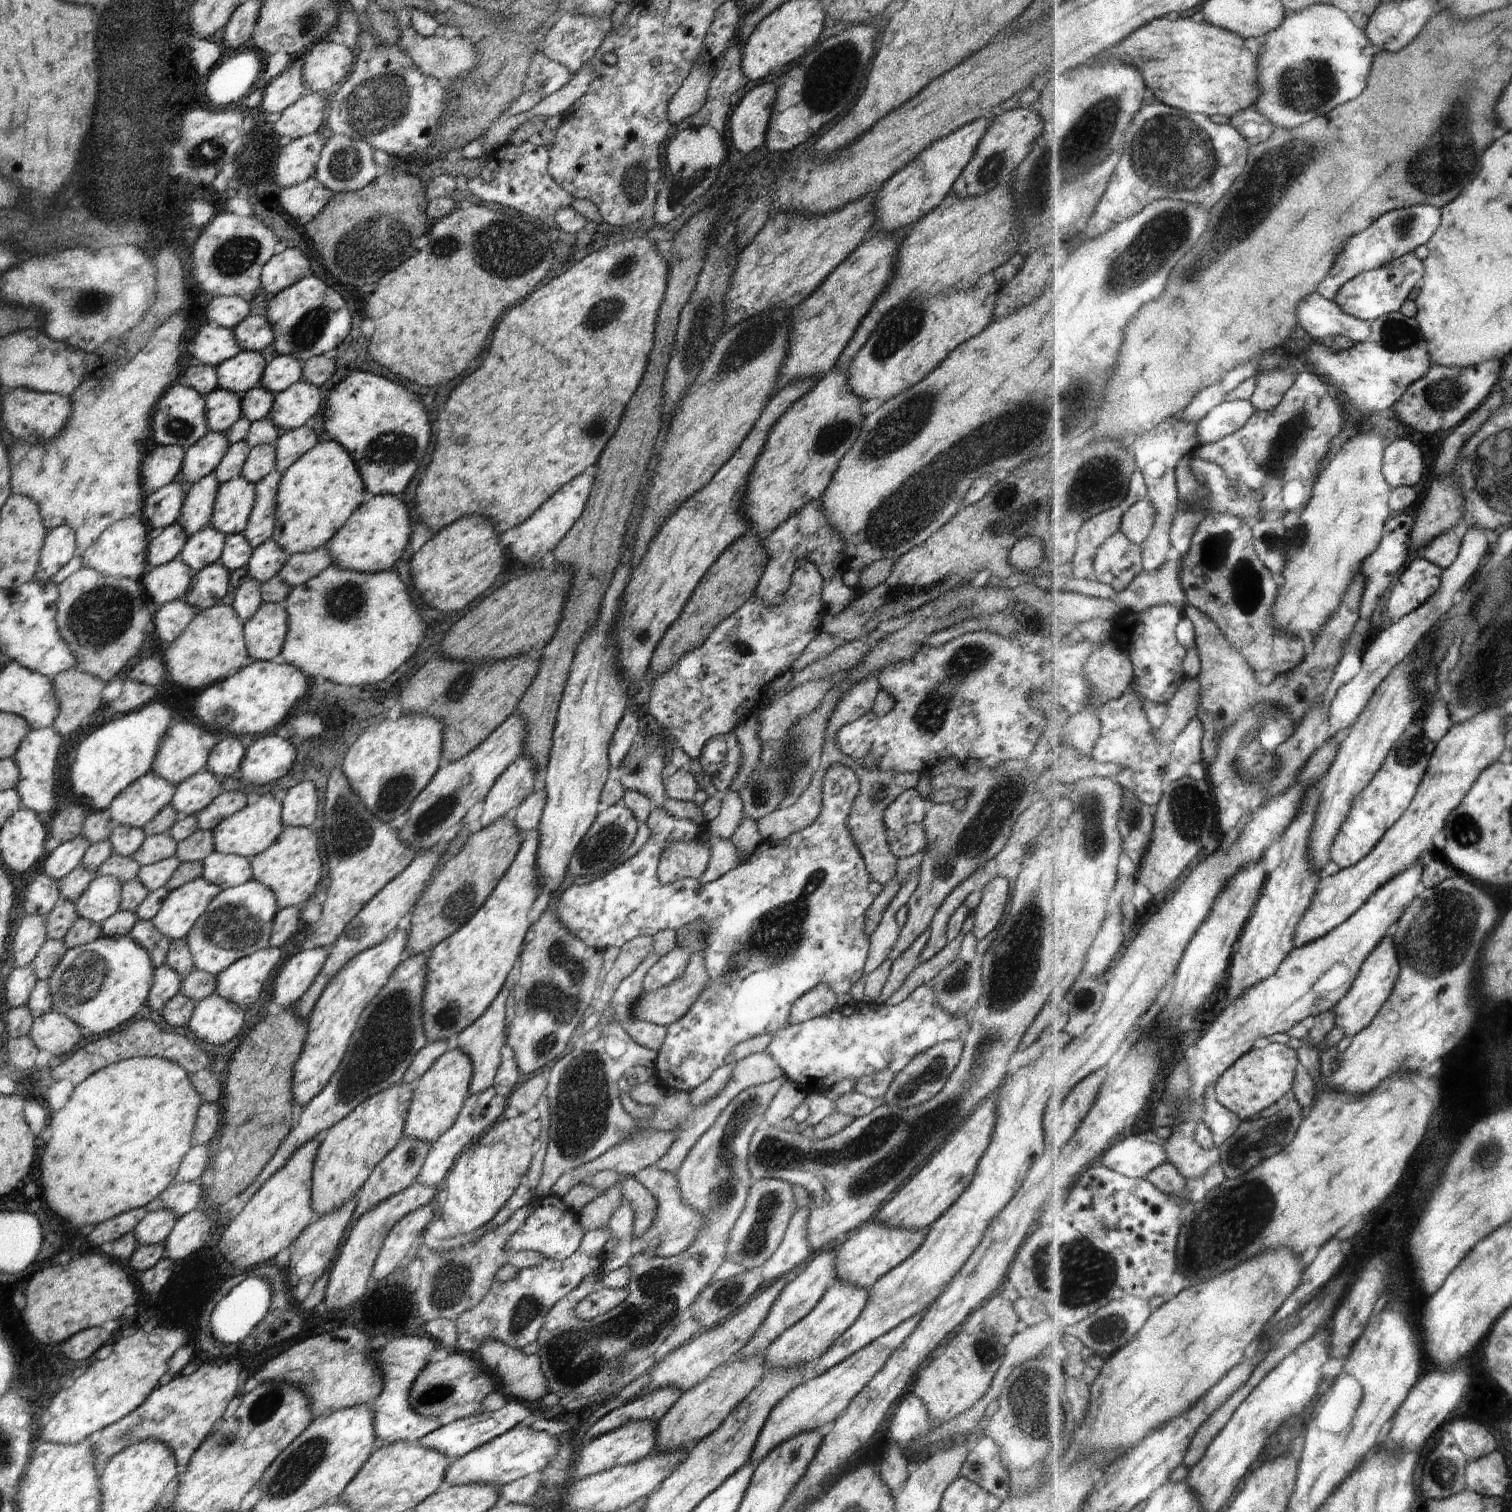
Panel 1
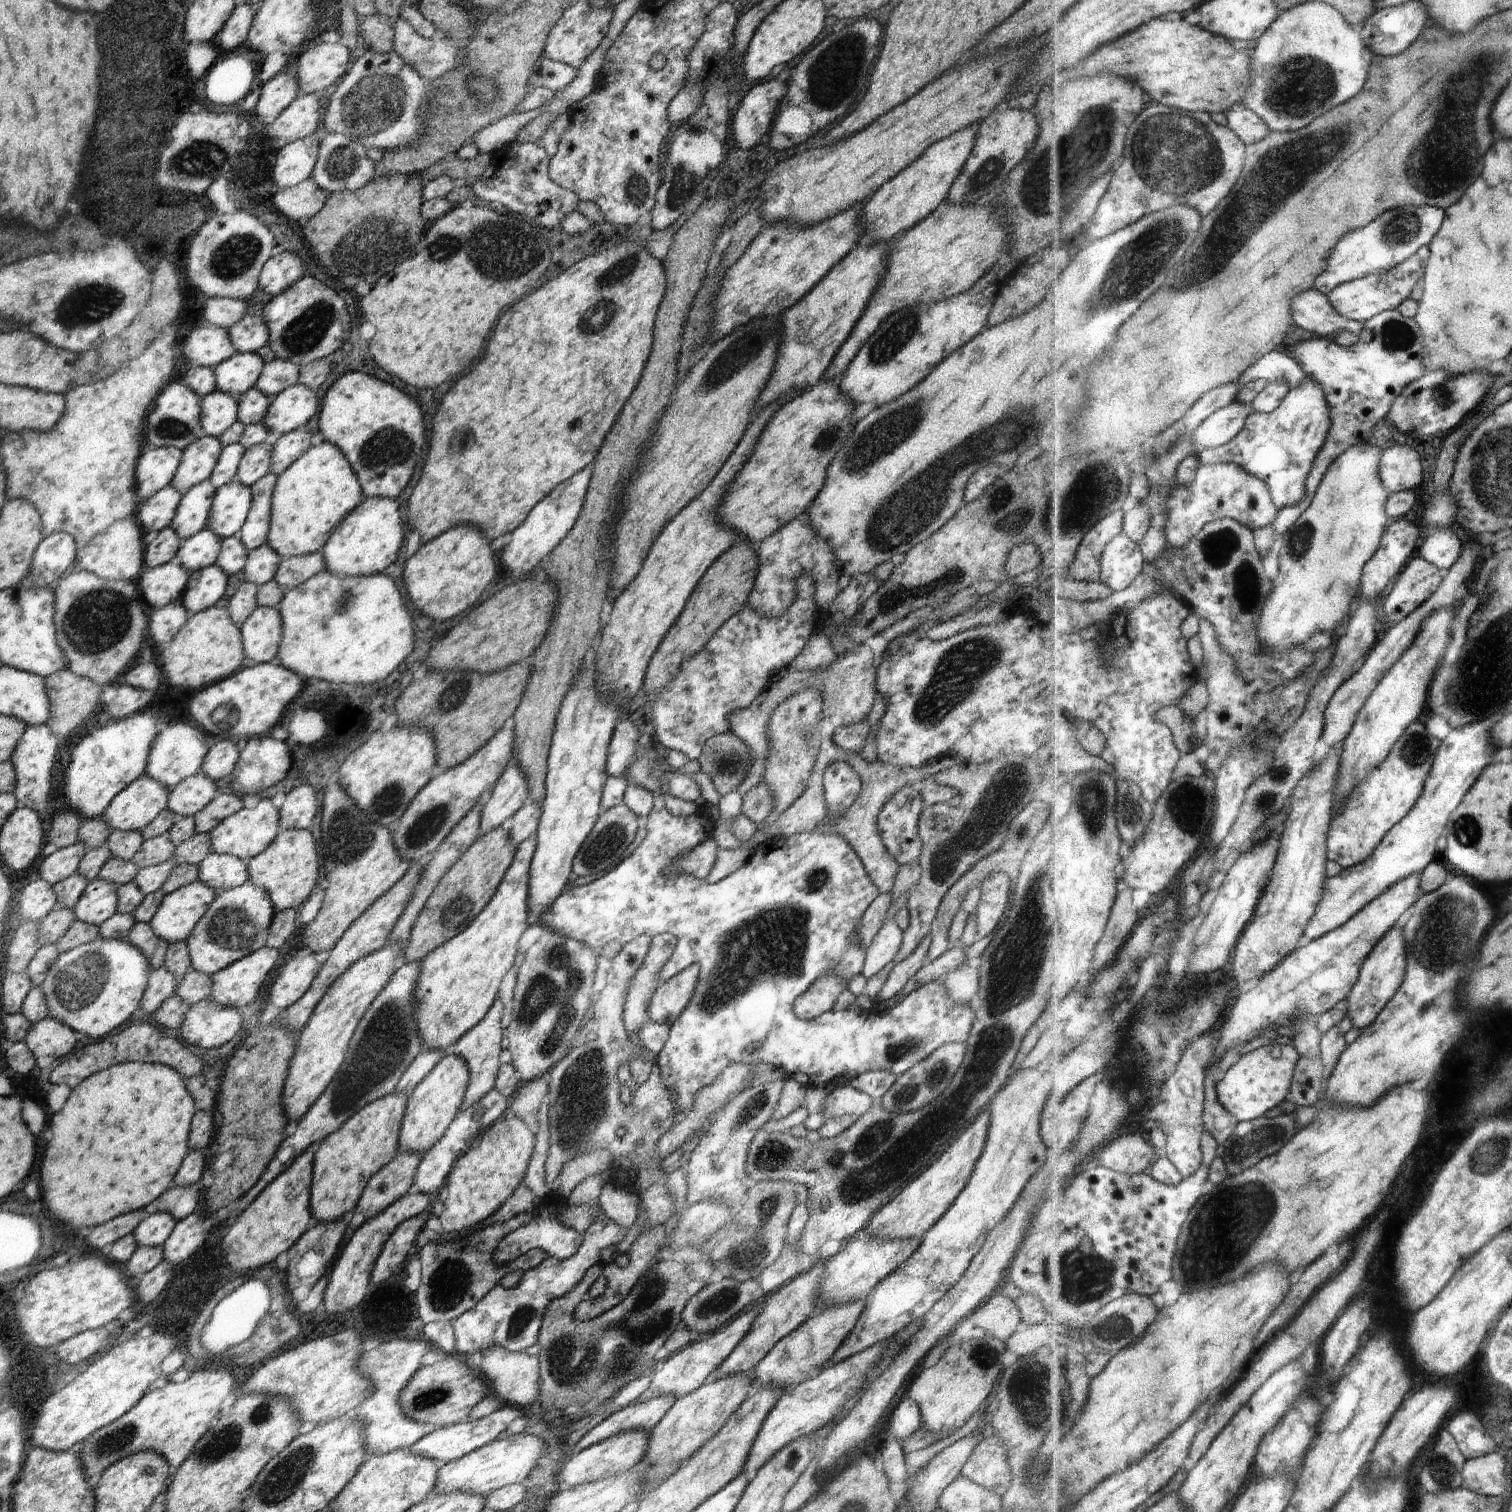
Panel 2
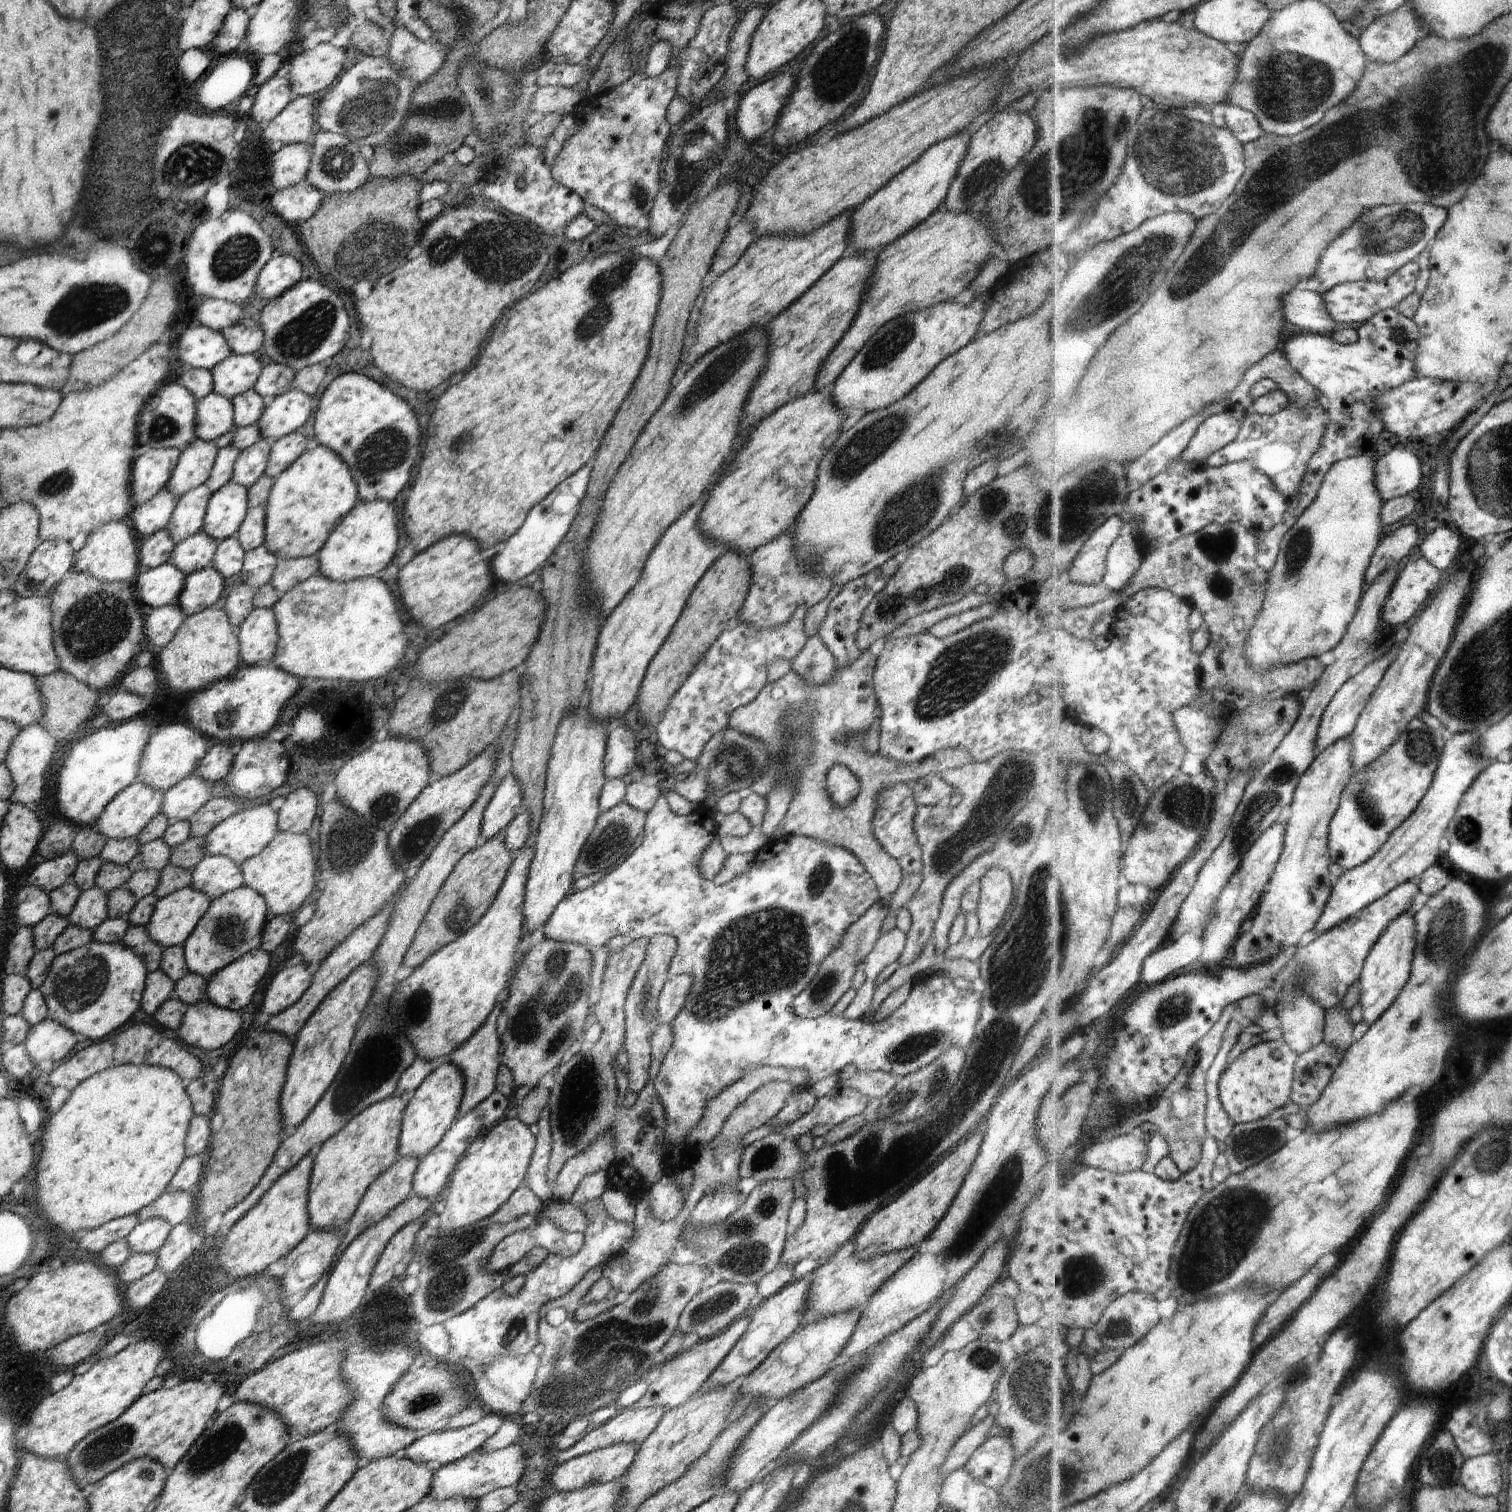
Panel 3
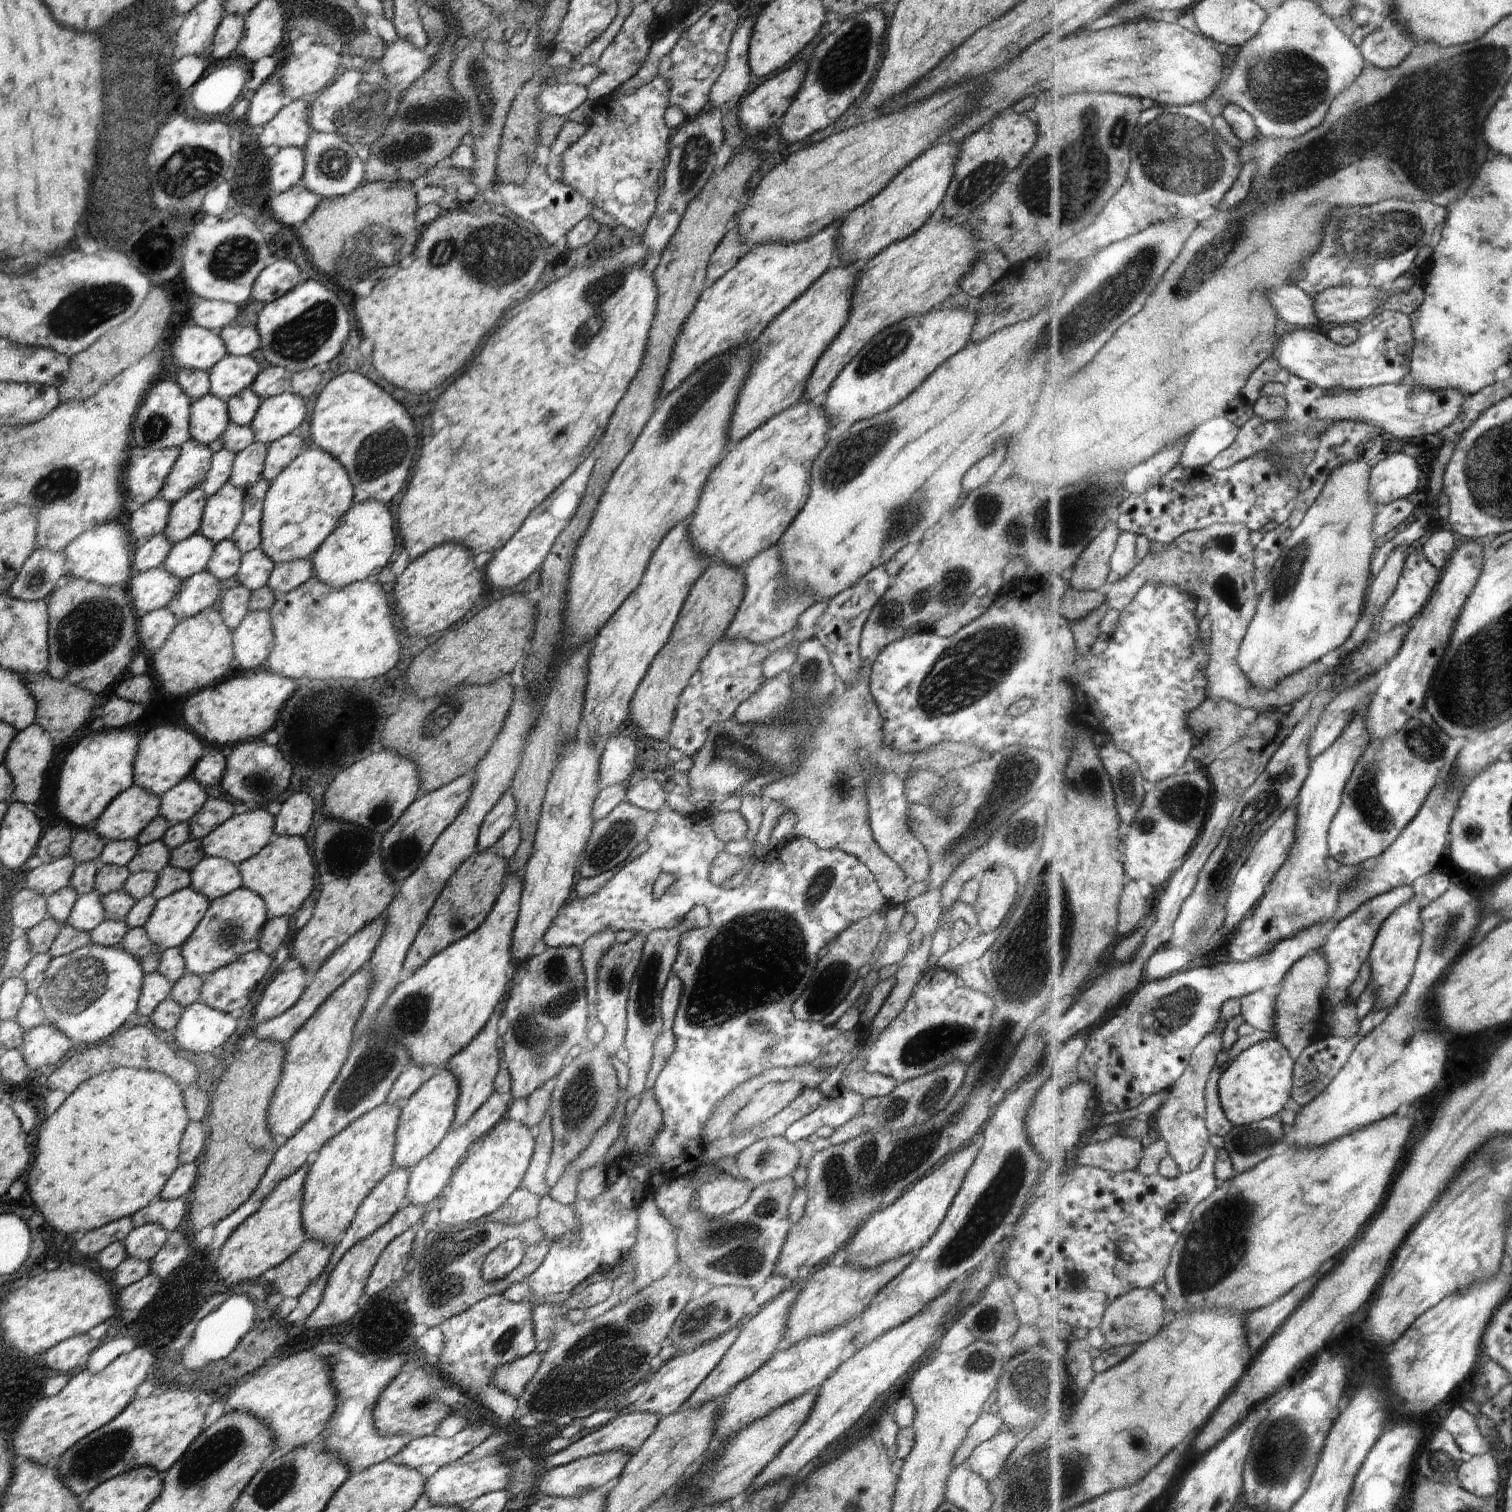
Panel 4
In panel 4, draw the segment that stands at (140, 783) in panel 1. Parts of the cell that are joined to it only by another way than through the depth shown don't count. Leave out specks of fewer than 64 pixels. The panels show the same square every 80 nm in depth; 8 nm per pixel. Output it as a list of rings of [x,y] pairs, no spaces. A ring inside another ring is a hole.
[[[132,785],[121,792],[91,825],[105,842],[135,839],[159,814],[161,797]]]

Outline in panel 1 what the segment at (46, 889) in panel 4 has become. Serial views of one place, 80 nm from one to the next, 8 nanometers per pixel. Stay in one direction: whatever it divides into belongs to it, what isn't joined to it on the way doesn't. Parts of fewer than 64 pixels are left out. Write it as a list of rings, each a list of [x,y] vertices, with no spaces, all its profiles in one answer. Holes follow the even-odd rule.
[[[76,836],[72,842],[64,842],[44,860],[44,874],[52,880],[60,881],[68,872],[81,866],[84,854],[90,847],[90,840]]]

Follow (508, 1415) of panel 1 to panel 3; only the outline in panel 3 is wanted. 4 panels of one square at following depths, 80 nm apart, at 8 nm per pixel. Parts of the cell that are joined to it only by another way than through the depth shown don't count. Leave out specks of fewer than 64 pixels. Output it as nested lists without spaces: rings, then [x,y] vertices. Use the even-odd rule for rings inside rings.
[[[490,1411],[478,1422],[453,1431],[436,1431],[416,1439],[407,1453],[402,1454],[415,1463],[427,1463],[436,1460],[440,1464],[450,1464],[481,1449],[490,1436],[494,1436],[505,1417]]]

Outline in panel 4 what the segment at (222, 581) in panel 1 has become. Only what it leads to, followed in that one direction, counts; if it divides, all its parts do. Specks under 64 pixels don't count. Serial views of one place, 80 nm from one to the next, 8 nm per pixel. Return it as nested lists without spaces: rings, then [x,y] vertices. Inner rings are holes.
[[[208,571],[193,574],[178,585],[177,595],[167,606],[179,620],[196,616],[204,609],[210,609],[222,587],[219,580]]]

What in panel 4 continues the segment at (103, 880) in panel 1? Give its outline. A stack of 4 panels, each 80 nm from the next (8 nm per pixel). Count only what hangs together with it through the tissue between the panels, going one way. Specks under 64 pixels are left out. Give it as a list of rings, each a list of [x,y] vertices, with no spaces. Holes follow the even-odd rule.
[[[92,890],[78,897],[66,924],[73,926],[76,930],[90,932],[102,921],[104,917],[100,893]]]

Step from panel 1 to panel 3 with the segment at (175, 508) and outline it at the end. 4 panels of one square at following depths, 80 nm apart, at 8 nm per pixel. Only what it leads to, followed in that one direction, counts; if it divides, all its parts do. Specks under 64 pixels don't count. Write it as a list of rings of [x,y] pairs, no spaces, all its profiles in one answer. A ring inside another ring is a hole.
[[[163,488],[149,501],[135,506],[129,517],[132,519],[132,526],[139,538],[152,536],[165,529],[176,508],[176,503],[176,497]]]

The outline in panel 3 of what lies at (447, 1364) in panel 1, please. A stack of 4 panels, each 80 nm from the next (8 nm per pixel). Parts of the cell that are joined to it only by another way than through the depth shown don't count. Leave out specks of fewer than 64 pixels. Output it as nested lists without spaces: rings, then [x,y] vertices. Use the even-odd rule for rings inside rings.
[[[438,1364],[434,1368],[418,1368],[414,1372],[408,1371],[403,1374],[392,1391],[384,1397],[381,1409],[384,1418],[395,1425],[413,1431],[426,1429],[436,1432],[446,1430],[449,1418],[464,1410],[462,1406],[466,1408],[468,1405],[464,1404],[464,1398],[460,1398],[458,1402],[458,1376],[442,1368],[442,1364]],[[426,1402],[428,1402],[428,1410],[426,1410]]]

